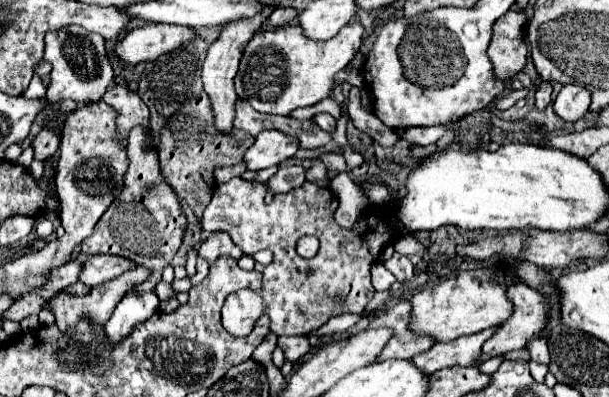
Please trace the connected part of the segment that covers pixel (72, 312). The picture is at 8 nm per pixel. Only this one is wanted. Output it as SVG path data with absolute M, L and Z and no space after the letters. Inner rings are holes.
M135 265L135 269L129 269L127 273L123 273L123 275L115 277L115 279L111 279L111 281L107 281L107 283L95 287L95 289L93 289L89 295L85 295L85 297L73 297L73 295L67 295L67 293L57 293L57 295L53 297L53 301L51 301L51 309L53 309L53 313L55 313L55 321L57 321L59 329L65 331L71 323L77 323L79 319L89 319L89 321L93 321L93 323L105 325L107 319L111 317L115 305L121 301L121 297L123 297L127 291L131 291L133 287L141 285L147 277L149 277L149 269L143 267L143 265Z

